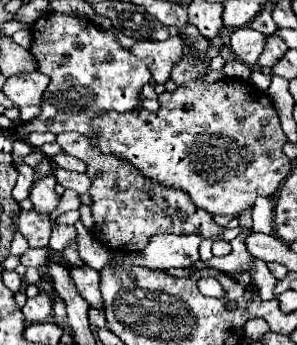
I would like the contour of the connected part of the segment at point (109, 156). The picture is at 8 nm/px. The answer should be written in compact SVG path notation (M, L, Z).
M62 133L58 135L58 145L66 145L68 155L82 155L86 163L86 175L92 181L88 195L92 197L92 217L94 225L90 235L104 243L106 247L128 253L142 251L148 243L150 235L158 233L174 233L174 235L198 235L202 239L218 239L226 229L216 225L212 215L210 219L200 215L200 209L182 189L174 189L154 179L142 175L134 165L116 157L114 153L100 151L90 139L78 133Z

